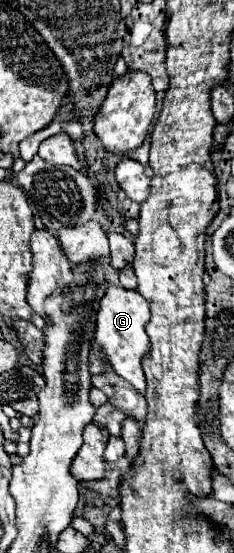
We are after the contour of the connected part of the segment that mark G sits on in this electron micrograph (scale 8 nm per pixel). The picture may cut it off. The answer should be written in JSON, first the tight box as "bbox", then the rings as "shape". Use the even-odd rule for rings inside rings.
{"bbox":[92,285,150,393],"shape":[[[110,285],[106,295],[100,301],[100,311],[96,321],[96,345],[92,347],[92,355],[98,365],[104,365],[104,359],[100,357],[100,353],[104,353],[106,363],[110,363],[110,367],[140,393],[146,391],[142,357],[144,353],[148,353],[148,345],[150,345],[148,335],[144,331],[148,321],[150,321],[148,301],[138,291]]]}

